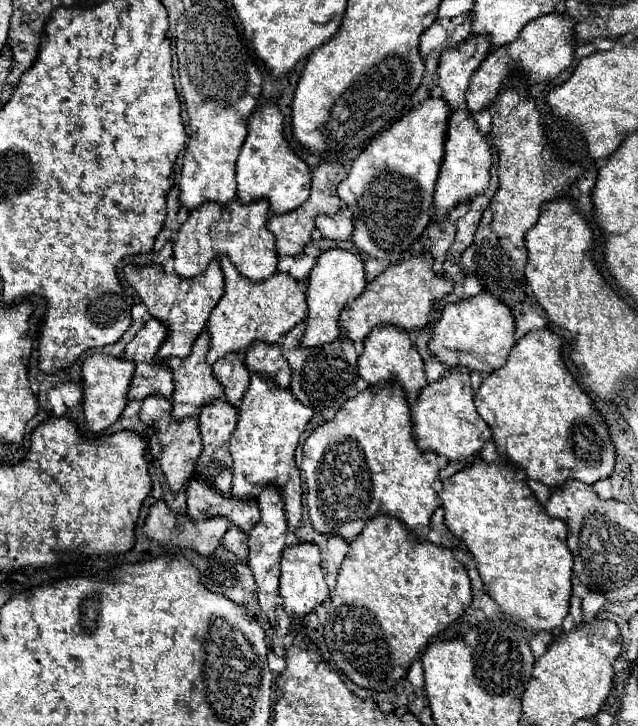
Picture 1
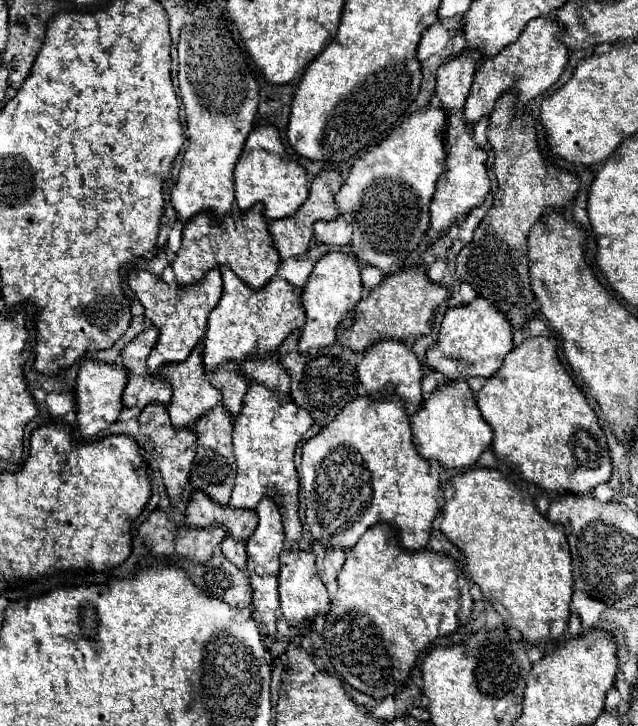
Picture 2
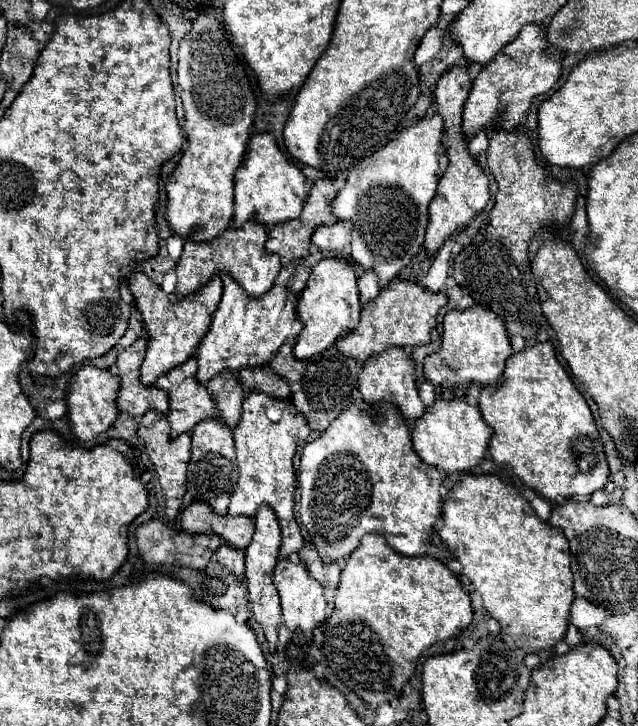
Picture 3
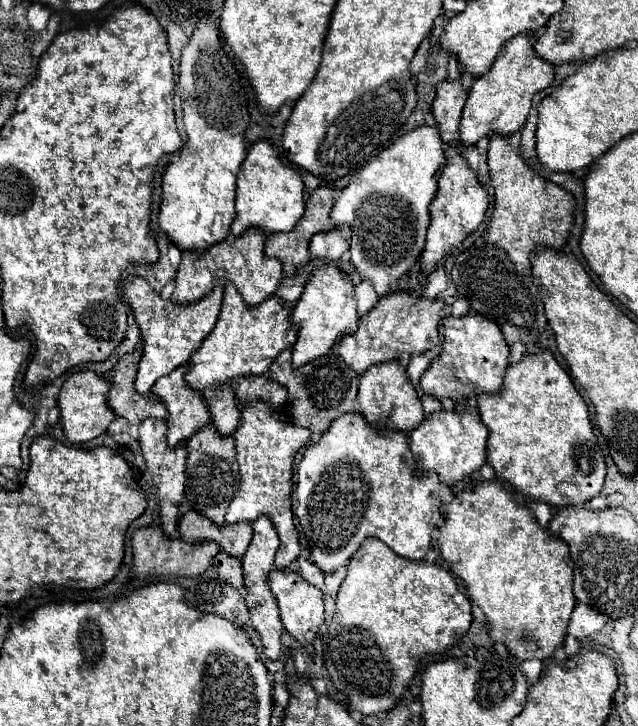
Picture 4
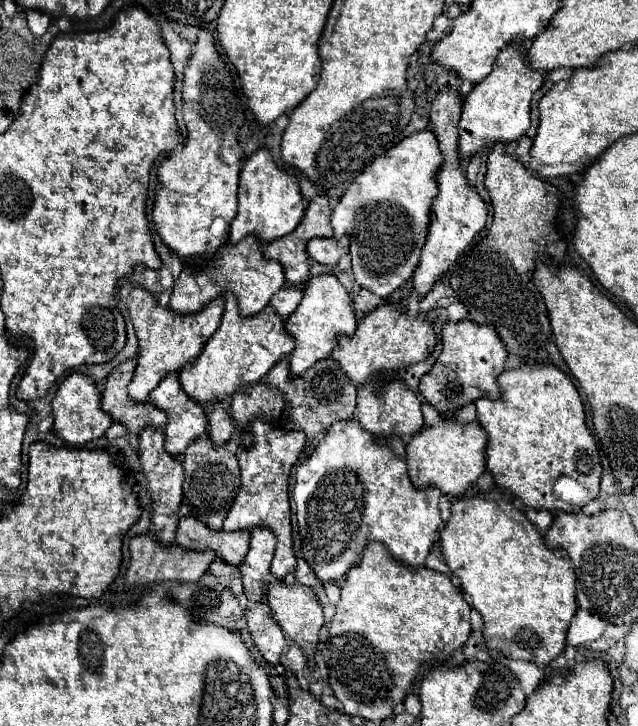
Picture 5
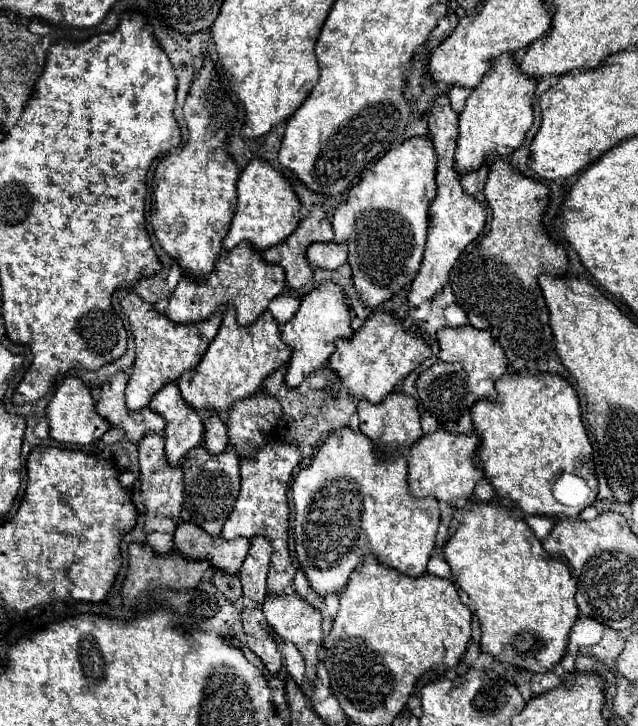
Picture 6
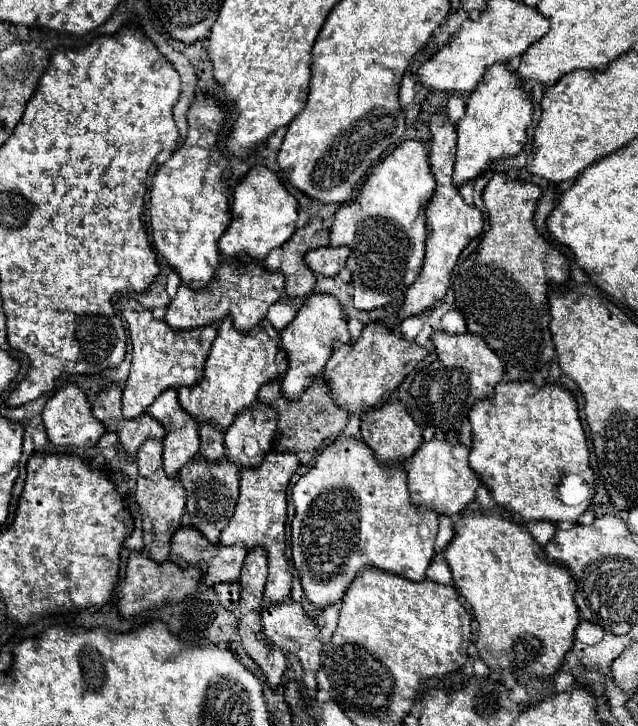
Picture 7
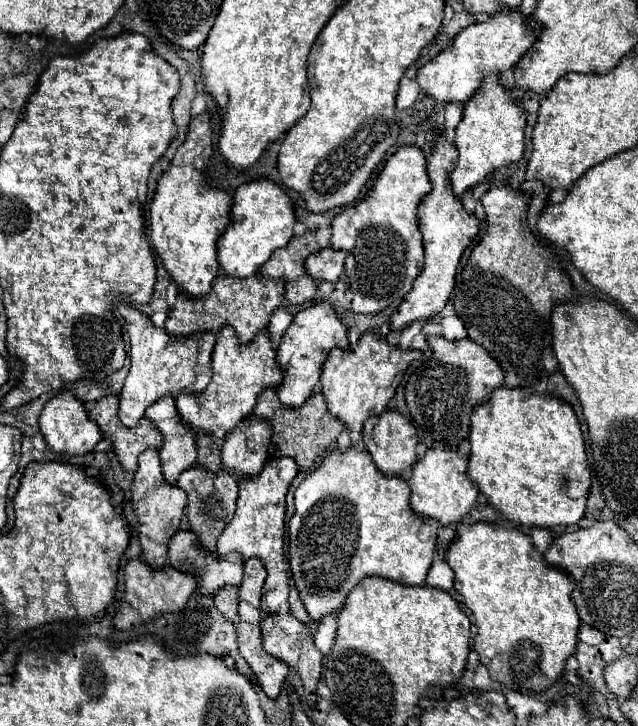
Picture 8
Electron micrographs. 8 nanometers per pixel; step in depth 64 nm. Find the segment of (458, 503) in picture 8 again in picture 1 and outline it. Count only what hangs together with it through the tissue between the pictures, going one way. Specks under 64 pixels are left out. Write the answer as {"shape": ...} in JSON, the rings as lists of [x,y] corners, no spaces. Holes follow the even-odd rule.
{"shape":[[[452,368],[446,370],[446,374],[428,384],[424,390],[420,390],[418,400],[412,404],[412,424],[414,424],[414,436],[420,450],[434,450],[440,456],[446,456],[448,460],[462,462],[466,458],[474,458],[486,440],[492,438],[492,432],[488,424],[478,416],[474,408],[474,390],[470,386],[470,372],[468,368]]]}

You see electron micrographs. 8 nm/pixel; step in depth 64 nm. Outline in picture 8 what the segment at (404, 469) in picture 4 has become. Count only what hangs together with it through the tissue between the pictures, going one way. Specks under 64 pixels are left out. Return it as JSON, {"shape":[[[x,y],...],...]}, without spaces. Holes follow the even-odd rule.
{"shape":[[[350,446],[332,450],[294,492],[296,514],[290,520],[290,568],[300,598],[314,620],[344,606],[348,592],[362,576],[382,576],[408,586],[422,586],[432,566],[438,522],[420,518],[408,504],[410,488],[402,476],[382,474],[366,448]]]}

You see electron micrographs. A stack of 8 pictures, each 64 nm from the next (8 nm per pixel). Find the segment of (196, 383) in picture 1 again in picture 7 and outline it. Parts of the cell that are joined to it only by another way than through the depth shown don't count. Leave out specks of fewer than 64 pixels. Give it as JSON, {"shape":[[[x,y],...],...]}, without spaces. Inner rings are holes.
{"shape":[[[168,388],[162,392],[154,404],[148,406],[148,412],[166,428],[164,438],[164,470],[176,474],[188,460],[198,454],[200,436],[198,422],[182,410],[178,402],[178,392]]]}

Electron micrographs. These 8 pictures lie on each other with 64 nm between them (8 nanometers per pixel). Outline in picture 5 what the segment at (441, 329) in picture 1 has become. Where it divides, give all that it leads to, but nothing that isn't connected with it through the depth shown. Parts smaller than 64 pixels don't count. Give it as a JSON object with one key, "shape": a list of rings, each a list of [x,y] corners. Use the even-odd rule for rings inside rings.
{"shape":[[[460,320],[460,322],[446,322],[442,328],[442,352],[432,366],[430,372],[426,372],[420,380],[420,392],[426,402],[430,402],[442,418],[454,418],[458,406],[464,406],[466,402],[474,402],[482,396],[496,398],[498,396],[498,376],[504,372],[504,362],[508,358],[508,350],[504,342],[500,340],[498,332],[492,326],[476,324],[472,320]]]}

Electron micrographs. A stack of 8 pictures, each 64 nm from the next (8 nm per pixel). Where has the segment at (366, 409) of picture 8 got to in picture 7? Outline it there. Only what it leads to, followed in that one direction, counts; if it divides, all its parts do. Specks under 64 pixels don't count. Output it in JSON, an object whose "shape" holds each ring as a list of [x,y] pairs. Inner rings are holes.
{"shape":[[[370,322],[364,326],[356,342],[334,344],[334,352],[326,362],[324,378],[330,384],[332,398],[336,400],[336,404],[340,404],[342,408],[348,408],[350,414],[356,414],[358,418],[362,418],[368,408],[380,408],[400,386],[400,382],[428,354],[430,352],[426,348],[406,340],[402,334],[388,328],[386,324]]]}

